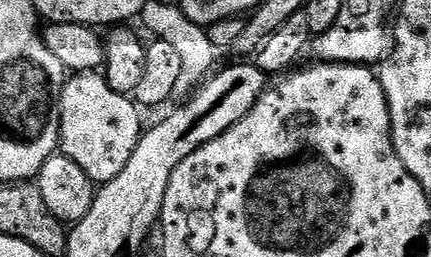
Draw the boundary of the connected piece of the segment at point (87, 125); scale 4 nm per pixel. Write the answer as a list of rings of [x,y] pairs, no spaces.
[[[74,73],[67,78],[58,108],[62,118],[61,154],[76,161],[95,185],[112,181],[112,177],[117,177],[124,165],[128,165],[132,149],[136,149],[142,136],[143,112],[138,104],[131,96],[113,91],[101,74]]]

